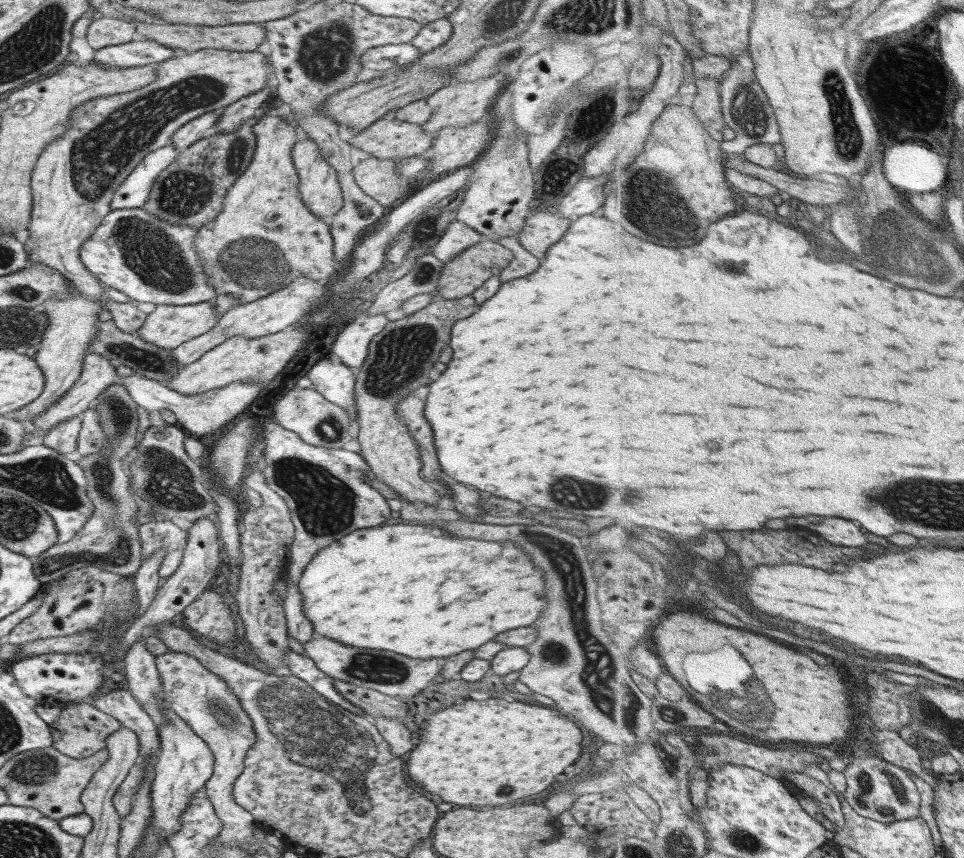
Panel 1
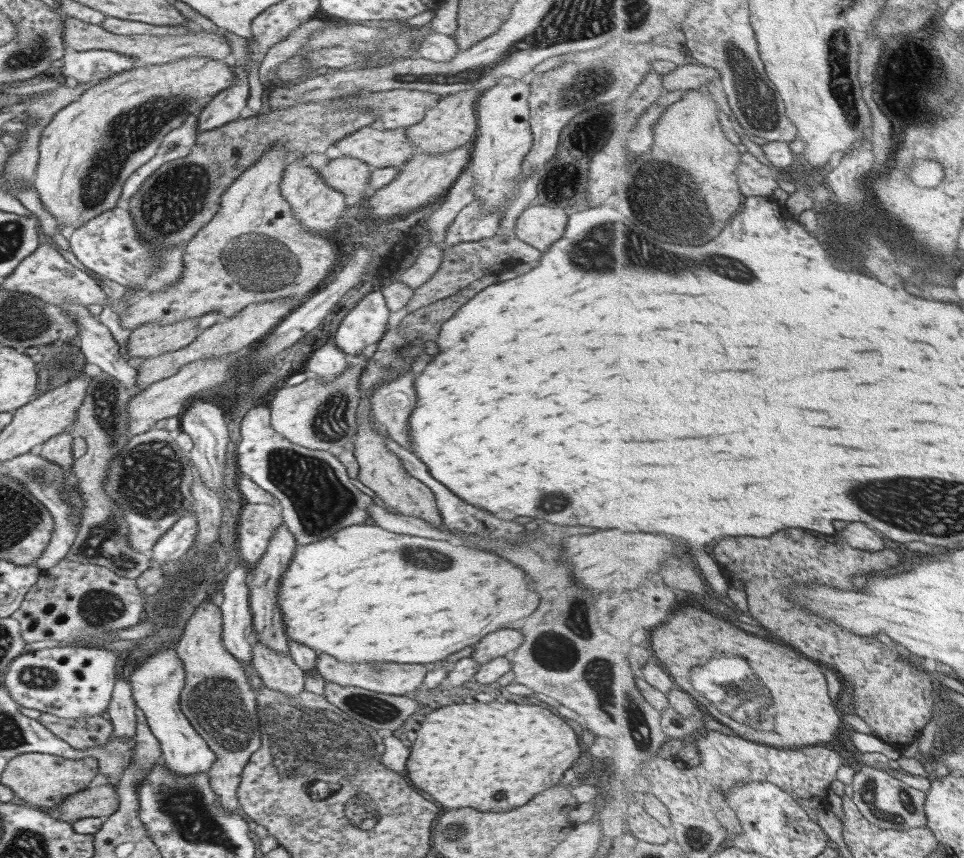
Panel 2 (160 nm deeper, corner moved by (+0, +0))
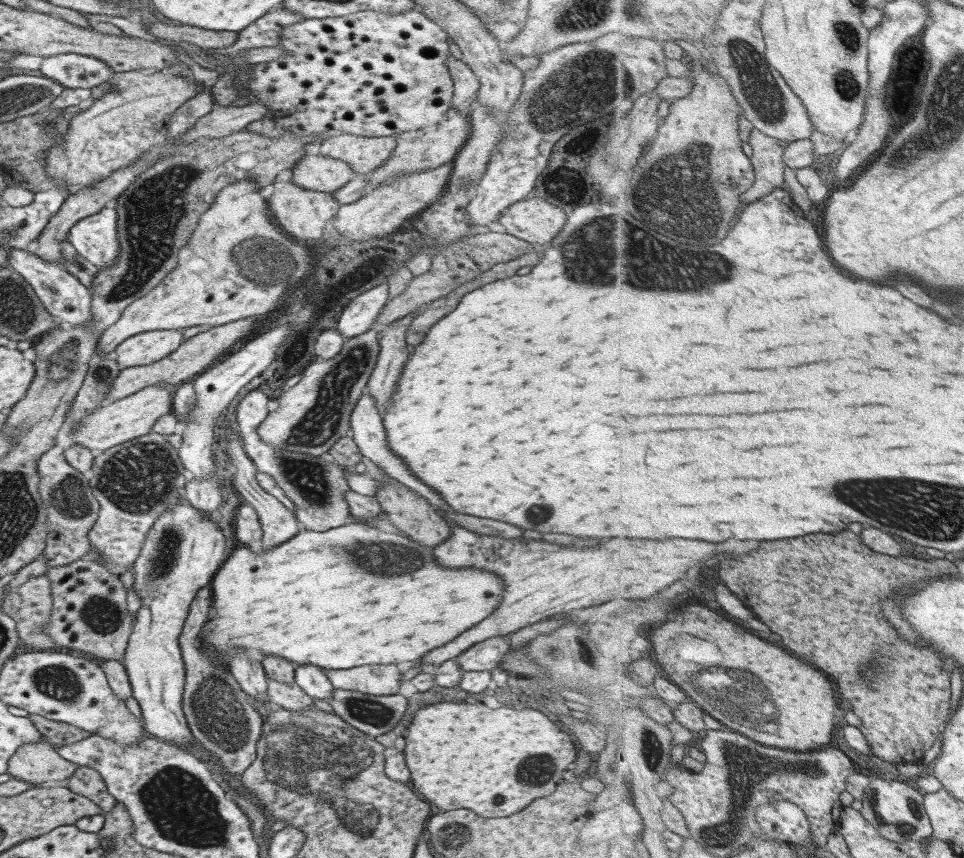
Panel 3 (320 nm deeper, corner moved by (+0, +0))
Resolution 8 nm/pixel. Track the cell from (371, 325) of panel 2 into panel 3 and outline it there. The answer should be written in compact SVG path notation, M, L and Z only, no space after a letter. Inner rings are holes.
M386 283L358 294L341 312L335 326L338 333L345 339L363 334L375 322L388 299Z

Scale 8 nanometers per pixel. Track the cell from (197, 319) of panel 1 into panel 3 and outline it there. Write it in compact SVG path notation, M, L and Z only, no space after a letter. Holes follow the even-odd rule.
M151 330L134 334L114 348L112 357L120 369L157 362L184 341L183 330Z

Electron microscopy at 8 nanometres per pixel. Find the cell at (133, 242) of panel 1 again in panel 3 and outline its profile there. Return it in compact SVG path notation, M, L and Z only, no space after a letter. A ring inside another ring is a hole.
M103 207L75 221L66 232L66 242L89 264L98 270L107 270L119 258L116 222L115 209Z

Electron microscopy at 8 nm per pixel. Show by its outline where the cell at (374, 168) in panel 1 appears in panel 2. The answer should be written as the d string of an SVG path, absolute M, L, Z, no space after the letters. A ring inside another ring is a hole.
M343 156L328 159L324 166L316 169L316 173L327 186L344 195L354 195L358 199L369 196L366 186L370 171L368 163Z

